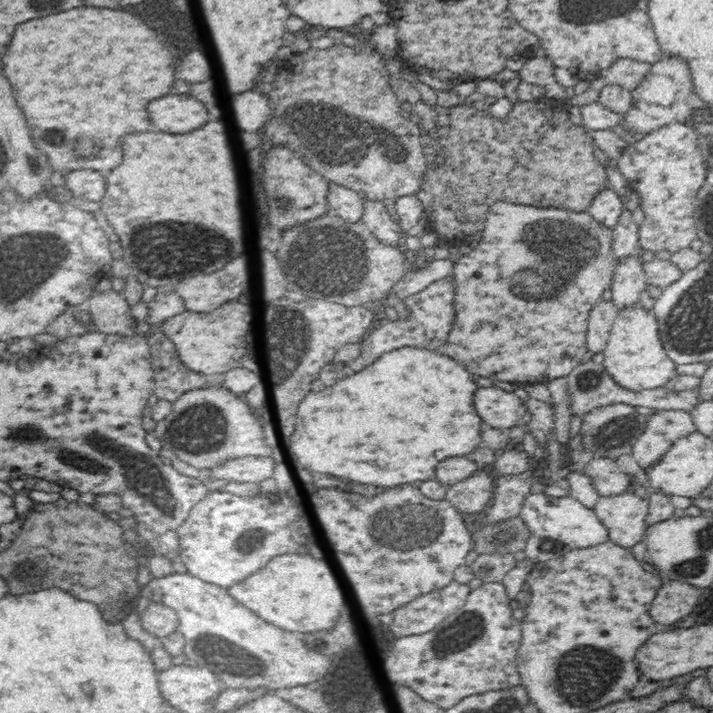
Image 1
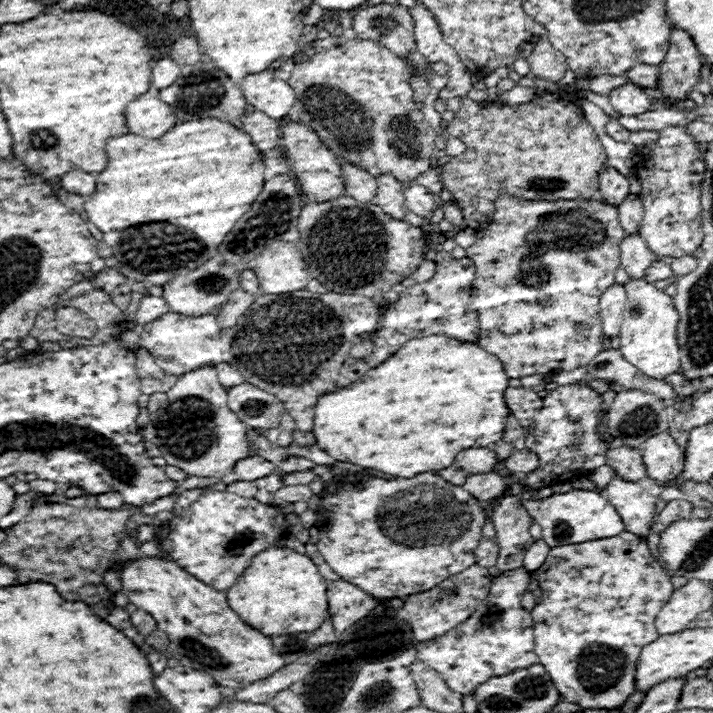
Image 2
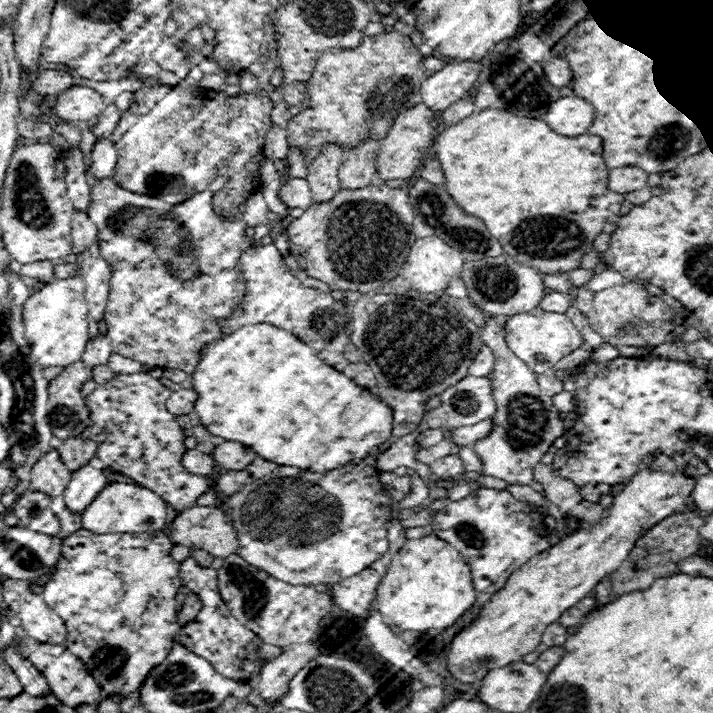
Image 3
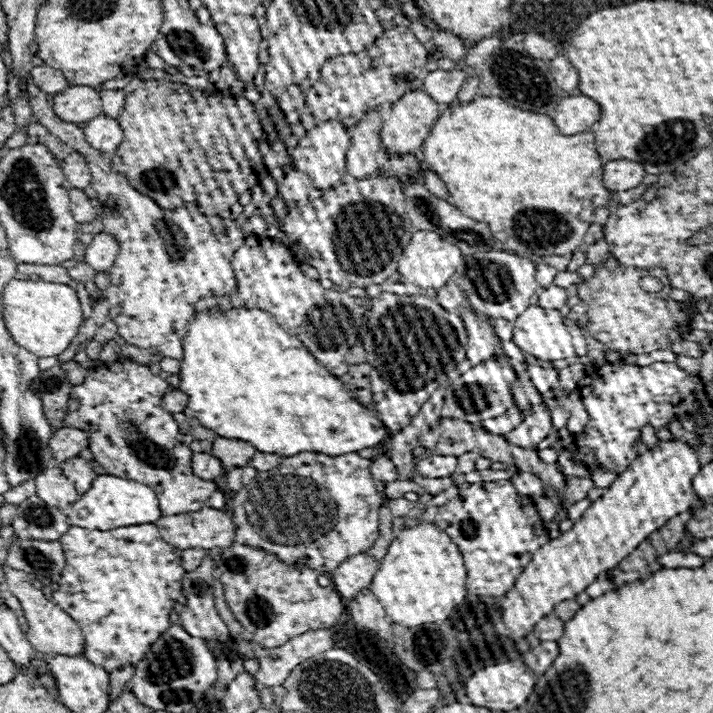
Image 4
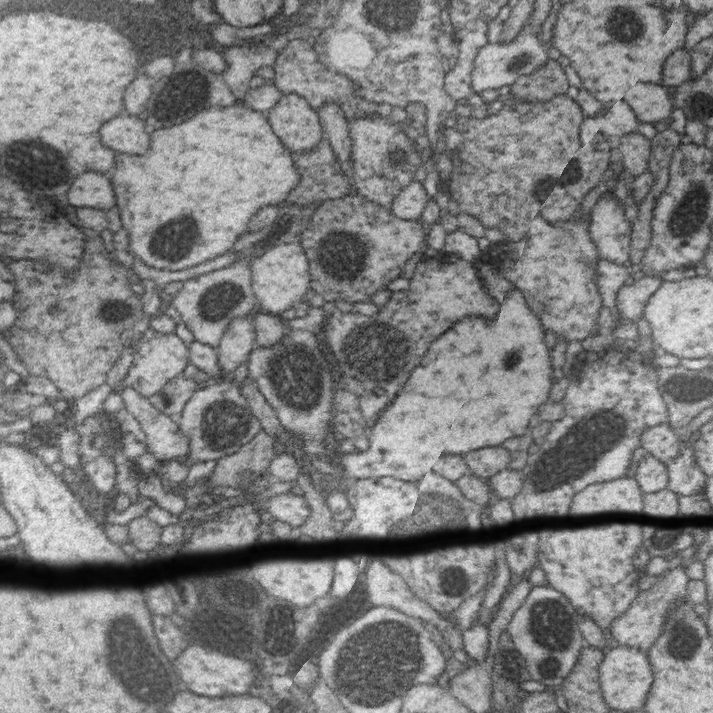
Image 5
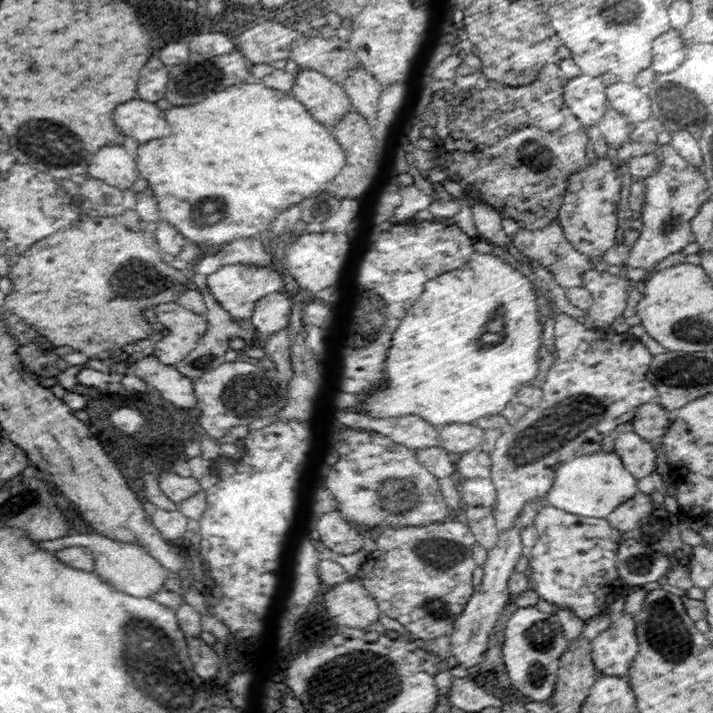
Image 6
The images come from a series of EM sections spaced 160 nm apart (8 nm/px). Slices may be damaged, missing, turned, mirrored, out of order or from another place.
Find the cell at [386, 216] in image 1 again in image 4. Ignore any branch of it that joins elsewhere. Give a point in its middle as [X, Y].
[320, 155]

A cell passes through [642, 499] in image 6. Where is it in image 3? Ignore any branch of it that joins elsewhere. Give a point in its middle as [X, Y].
[48, 476]

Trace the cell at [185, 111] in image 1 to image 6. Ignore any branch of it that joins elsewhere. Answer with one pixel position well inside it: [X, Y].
[146, 121]

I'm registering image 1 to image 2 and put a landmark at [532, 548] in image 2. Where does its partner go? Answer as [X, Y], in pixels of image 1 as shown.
[515, 553]

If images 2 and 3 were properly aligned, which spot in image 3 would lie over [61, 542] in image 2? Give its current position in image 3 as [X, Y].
[651, 542]

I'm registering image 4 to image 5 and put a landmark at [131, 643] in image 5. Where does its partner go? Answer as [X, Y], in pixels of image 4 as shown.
[573, 662]

